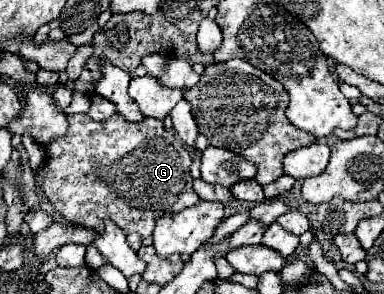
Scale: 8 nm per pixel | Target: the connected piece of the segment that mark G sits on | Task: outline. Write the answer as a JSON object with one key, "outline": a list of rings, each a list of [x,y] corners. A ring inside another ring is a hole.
{"outline":[[[74,114],[68,116],[68,124],[70,128],[64,138],[44,146],[46,154],[52,158],[46,164],[44,192],[52,202],[52,206],[66,220],[100,234],[104,230],[104,218],[110,218],[124,234],[136,232],[142,238],[148,238],[152,236],[156,218],[198,204],[200,198],[192,188],[192,176],[190,176],[192,156],[186,150],[186,144],[176,136],[176,132],[166,130],[160,120],[144,118],[142,122],[132,124],[118,114],[110,120],[96,122],[86,114]]]}

